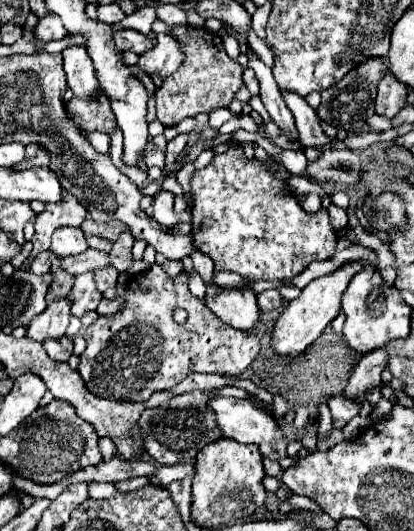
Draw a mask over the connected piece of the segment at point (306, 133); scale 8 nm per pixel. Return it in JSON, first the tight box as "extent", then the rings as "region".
{"extent":[281,91,331,147],"region":[[[281,91],[281,93],[283,93],[285,105],[289,107],[289,111],[295,117],[295,123],[299,129],[299,141],[305,147],[321,147],[321,145],[329,143],[331,139],[325,137],[315,109],[311,109],[307,105],[307,101],[303,97],[297,97],[295,93],[289,93],[289,91]]]}

